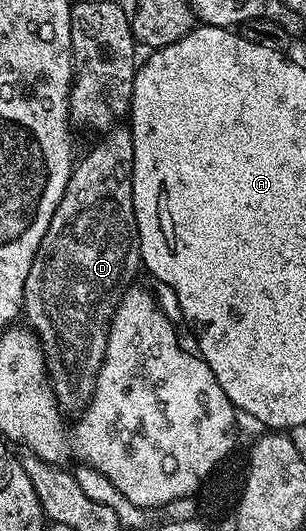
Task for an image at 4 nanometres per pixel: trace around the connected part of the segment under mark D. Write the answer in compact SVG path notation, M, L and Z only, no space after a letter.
M118 124L104 131L101 143L86 156L78 161L73 167L73 175L69 178L67 188L57 205L55 216L51 216L51 224L35 252L35 260L31 264L31 272L27 272L27 284L25 285L25 304L23 307L23 318L28 329L37 335L37 341L41 343L41 351L45 354L45 372L49 376L49 384L53 388L53 395L57 398L57 404L62 411L77 410L84 411L85 407L97 393L97 377L101 371L101 365L105 362L107 352L107 336L109 335L109 320L114 310L119 308L125 293L129 287L134 285L137 269L142 269L141 241L137 231L137 221L133 211L133 132L128 125Z

